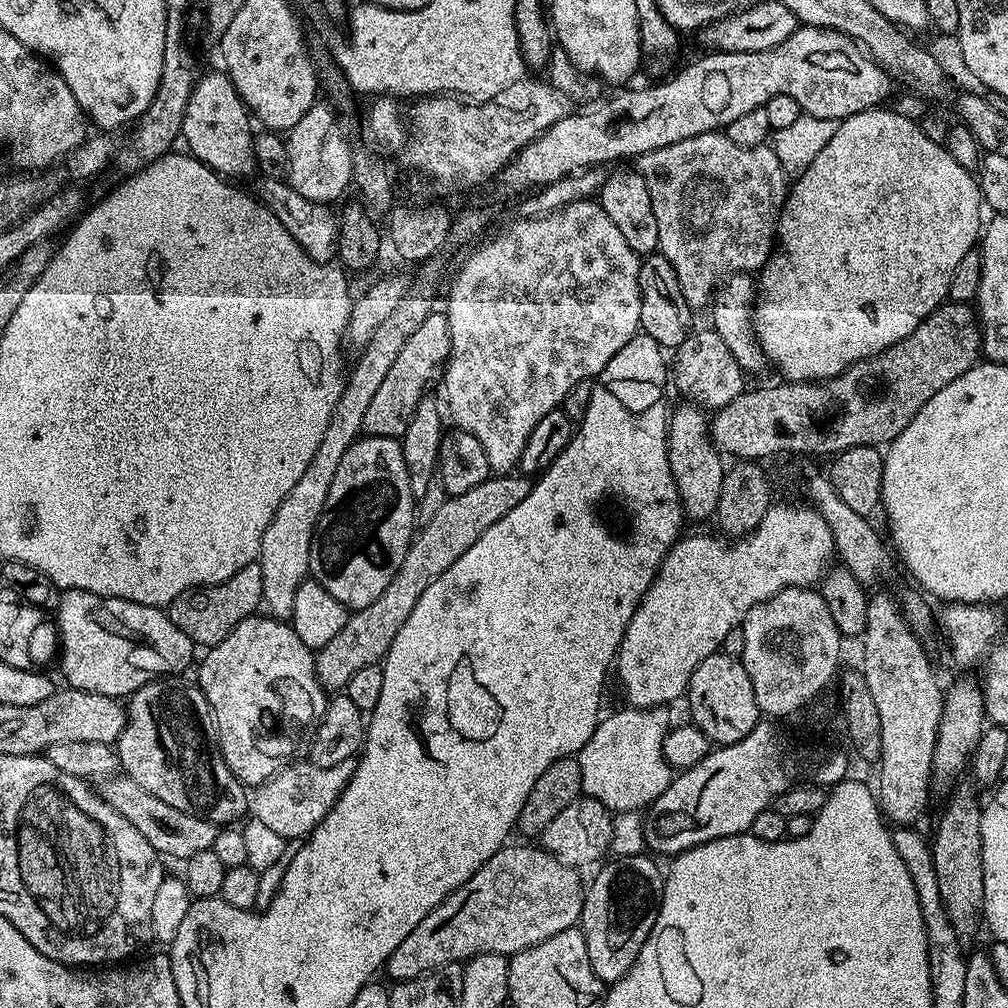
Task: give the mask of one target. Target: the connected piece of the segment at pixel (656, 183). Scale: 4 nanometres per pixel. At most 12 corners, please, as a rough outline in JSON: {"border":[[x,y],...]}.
{"border":[[707,132],[639,157],[693,310],[774,251],[790,177]]}

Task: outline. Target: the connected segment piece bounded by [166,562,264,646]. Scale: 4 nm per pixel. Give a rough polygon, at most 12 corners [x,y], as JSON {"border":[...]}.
{"border":[[259,563],[178,594],[166,611],[193,645],[222,642],[263,599]]}

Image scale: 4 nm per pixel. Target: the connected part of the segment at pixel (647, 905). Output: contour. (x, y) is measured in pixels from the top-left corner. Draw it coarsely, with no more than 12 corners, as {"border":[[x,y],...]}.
{"border":[[648,854],[612,858],[578,927],[611,986],[634,966],[664,897]]}

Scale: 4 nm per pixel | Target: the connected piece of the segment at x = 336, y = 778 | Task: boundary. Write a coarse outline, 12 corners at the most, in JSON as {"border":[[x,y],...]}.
{"border":[[293,762],[255,818],[288,842],[320,825],[356,769]]}

